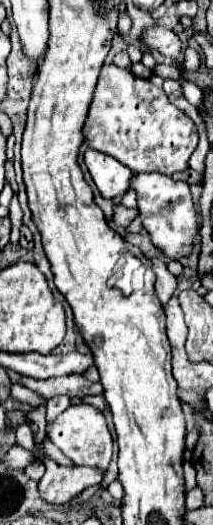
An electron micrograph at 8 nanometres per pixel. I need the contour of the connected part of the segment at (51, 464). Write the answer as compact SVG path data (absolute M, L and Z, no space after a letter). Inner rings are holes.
M34 448L32 454L36 458L44 460L46 474L40 480L38 490L40 490L40 496L52 504L70 502L82 490L100 484L106 474L100 468L82 468L78 464L72 464L72 468L60 466L54 460L48 460L48 456L46 456L46 452L42 452L42 448Z

